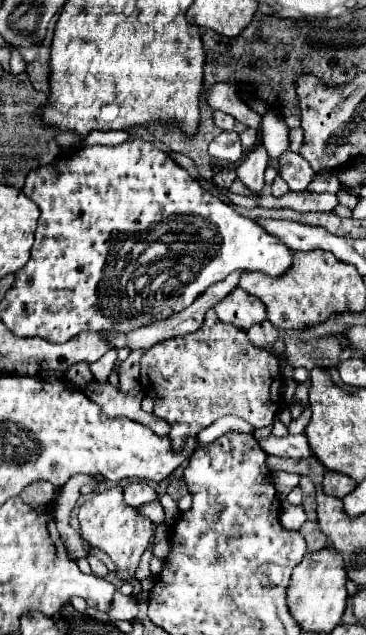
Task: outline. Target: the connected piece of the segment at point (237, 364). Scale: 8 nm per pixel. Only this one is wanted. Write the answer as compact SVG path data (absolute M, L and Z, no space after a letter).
M210 309L202 329L166 339L142 355L140 387L154 399L154 415L170 423L172 445L180 451L188 435L200 433L224 415L242 417L256 429L272 425L280 409L282 381L272 377L270 369L280 369L278 357L252 345L238 327L218 321Z

